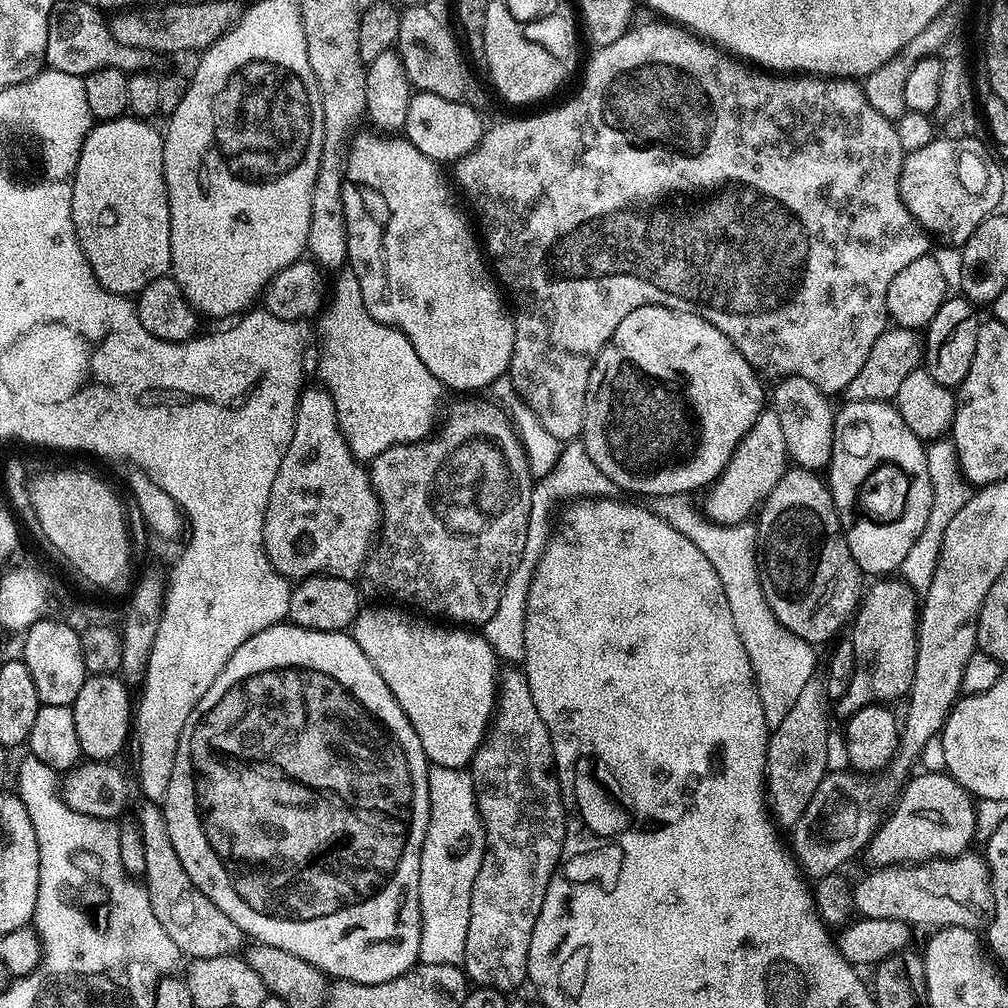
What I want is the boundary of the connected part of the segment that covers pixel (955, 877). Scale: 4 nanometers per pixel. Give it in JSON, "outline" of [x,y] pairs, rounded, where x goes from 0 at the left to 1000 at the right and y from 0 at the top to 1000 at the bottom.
{"outline":[[[964,848],[946,849],[939,853],[918,853],[916,857],[865,863],[862,869],[855,870],[850,877],[847,877],[844,896],[847,898],[848,904],[858,913],[881,911],[902,919],[918,917],[921,923],[930,921],[971,922],[971,917],[973,916],[973,920],[981,912],[985,902],[984,874],[980,872],[980,861],[975,848]]]}

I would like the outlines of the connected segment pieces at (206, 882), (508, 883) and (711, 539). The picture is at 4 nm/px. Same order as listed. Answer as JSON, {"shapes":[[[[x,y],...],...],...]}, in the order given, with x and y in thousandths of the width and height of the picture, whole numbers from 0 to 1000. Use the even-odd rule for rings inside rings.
{"shapes":[[[[271,617],[267,623],[261,623],[260,626],[252,629],[252,633],[240,637],[240,641],[236,641],[236,645],[232,645],[232,649],[228,653],[228,657],[224,657],[220,669],[216,669],[216,673],[212,673],[212,681],[208,681],[208,685],[204,685],[204,688],[200,688],[196,700],[192,700],[192,704],[188,704],[188,712],[185,712],[185,720],[181,720],[181,728],[177,732],[177,744],[173,752],[173,764],[169,768],[169,780],[161,795],[165,823],[169,823],[169,835],[173,835],[173,843],[177,846],[178,853],[181,854],[181,860],[185,863],[185,867],[188,867],[188,875],[192,875],[192,879],[196,879],[196,883],[200,883],[200,887],[204,887],[204,891],[208,891],[208,895],[212,895],[212,899],[216,899],[216,903],[224,905],[228,915],[235,917],[242,925],[243,930],[259,937],[288,942],[288,946],[296,946],[296,950],[300,950],[300,954],[308,954],[308,958],[312,958],[322,968],[332,970],[334,973],[346,972],[352,976],[383,974],[387,970],[395,970],[400,964],[407,963],[410,956],[414,955],[417,950],[415,871],[417,870],[417,844],[419,843],[419,835],[423,831],[423,819],[425,818],[426,761],[427,755],[421,749],[419,736],[415,736],[415,728],[411,724],[407,712],[403,712],[399,700],[395,700],[391,688],[387,688],[387,681],[383,681],[383,677],[379,677],[379,669],[375,669],[375,665],[371,665],[367,653],[363,653],[363,649],[359,649],[359,641],[355,641],[355,637],[350,631],[344,626],[316,627],[315,625],[298,623],[289,617]]],[[[504,665],[497,672],[494,685],[494,703],[490,712],[490,719],[485,725],[482,736],[477,738],[472,745],[472,751],[468,753],[466,765],[470,776],[470,788],[472,799],[476,805],[476,811],[480,816],[480,854],[474,863],[474,871],[470,871],[470,883],[466,891],[466,923],[462,923],[462,942],[460,943],[460,955],[458,957],[461,968],[469,977],[477,980],[492,980],[495,984],[508,986],[511,980],[516,980],[524,972],[524,943],[526,942],[526,931],[530,927],[530,915],[534,915],[534,907],[538,903],[538,891],[542,891],[542,879],[546,879],[546,871],[553,868],[556,859],[556,848],[560,842],[560,792],[556,789],[556,774],[552,771],[552,753],[548,743],[546,724],[542,724],[542,716],[538,716],[538,708],[534,708],[534,700],[530,700],[530,692],[526,688],[524,674],[519,666]]],[[[678,491],[653,492],[646,497],[646,507],[656,512],[669,526],[681,530],[696,550],[700,550],[704,562],[708,562],[708,569],[712,569],[712,577],[716,577],[716,585],[720,585],[720,597],[724,597],[724,610],[728,612],[728,625],[732,625],[732,633],[736,633],[736,641],[740,645],[740,653],[744,653],[744,661],[748,665],[748,673],[752,681],[752,692],[756,692],[756,708],[760,708],[763,723],[769,723],[784,707],[784,702],[792,693],[792,688],[810,670],[811,644],[801,639],[796,633],[784,629],[768,613],[768,605],[764,605],[764,597],[756,589],[754,567],[750,564],[750,525],[739,518],[729,522],[715,522],[690,508],[682,500]]]]}

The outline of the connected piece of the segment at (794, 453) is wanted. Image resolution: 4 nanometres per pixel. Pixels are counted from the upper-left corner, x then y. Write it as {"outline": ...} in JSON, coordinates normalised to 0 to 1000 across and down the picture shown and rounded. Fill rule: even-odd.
{"outline":[[[776,373],[769,378],[770,386],[764,389],[765,408],[772,411],[772,419],[776,419],[776,431],[778,432],[778,443],[787,461],[803,466],[820,465],[825,457],[825,432],[829,422],[827,405],[821,402],[822,394],[808,379],[800,379],[795,373]]]}

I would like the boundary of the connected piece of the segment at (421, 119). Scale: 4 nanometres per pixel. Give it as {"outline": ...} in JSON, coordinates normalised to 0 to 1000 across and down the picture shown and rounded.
{"outline":[[[413,91],[410,94],[399,128],[400,134],[412,147],[434,161],[453,161],[464,155],[475,146],[481,130],[482,123],[476,120],[475,113],[464,101],[435,97],[426,91]]]}

